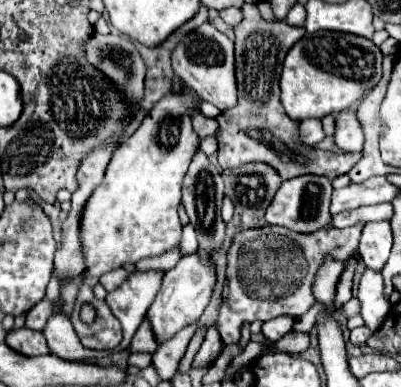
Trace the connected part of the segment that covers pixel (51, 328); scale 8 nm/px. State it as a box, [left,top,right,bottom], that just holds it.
[43,311,101,361]

